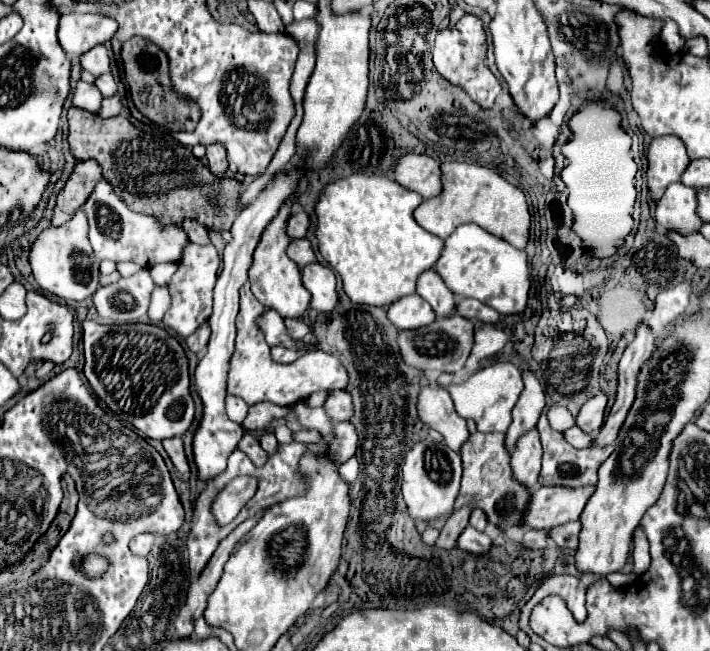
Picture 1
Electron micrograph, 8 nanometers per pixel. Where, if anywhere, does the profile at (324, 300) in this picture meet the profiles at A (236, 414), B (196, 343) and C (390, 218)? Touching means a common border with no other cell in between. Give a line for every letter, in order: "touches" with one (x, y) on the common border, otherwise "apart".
A: apart
B: apart
C: touches (331, 268)

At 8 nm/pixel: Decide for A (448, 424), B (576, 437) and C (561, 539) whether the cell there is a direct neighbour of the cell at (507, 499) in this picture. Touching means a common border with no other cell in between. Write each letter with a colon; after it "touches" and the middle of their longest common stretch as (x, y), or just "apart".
A: touches (464, 443)
B: apart
C: apart

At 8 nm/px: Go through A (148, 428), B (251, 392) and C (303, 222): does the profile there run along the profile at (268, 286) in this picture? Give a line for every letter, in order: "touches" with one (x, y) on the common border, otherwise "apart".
A: apart
B: touches (257, 297)
C: touches (287, 223)

